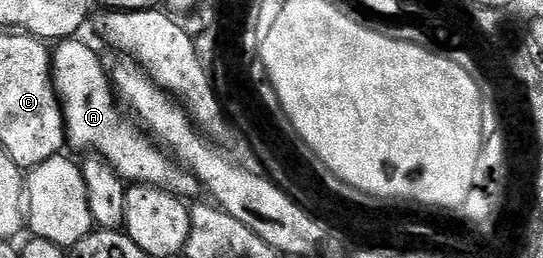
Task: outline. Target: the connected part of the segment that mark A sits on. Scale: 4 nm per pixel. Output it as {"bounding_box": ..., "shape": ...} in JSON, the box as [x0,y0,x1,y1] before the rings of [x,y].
{"bounding_box":[52,38,200,198],"shape":[[[82,38],[61,41],[53,49],[52,83],[62,106],[62,117],[66,120],[66,138],[71,149],[90,148],[86,150],[103,156],[119,176],[130,184],[151,184],[183,198],[191,198],[190,196],[200,192],[198,179],[173,156],[159,148],[123,111],[112,87],[107,65],[106,68],[102,65],[101,58]]]}

